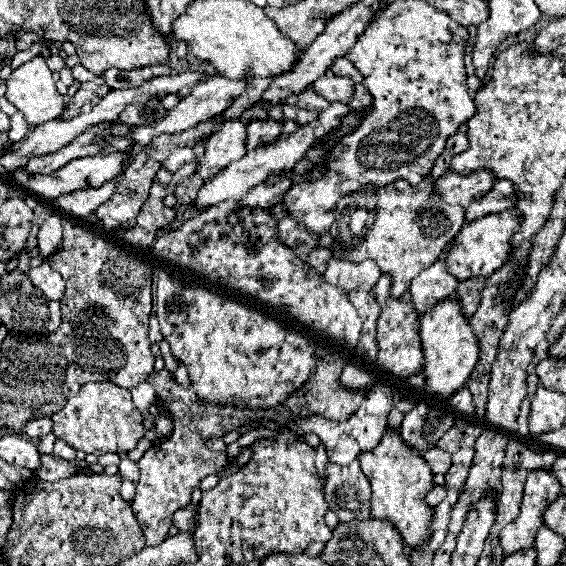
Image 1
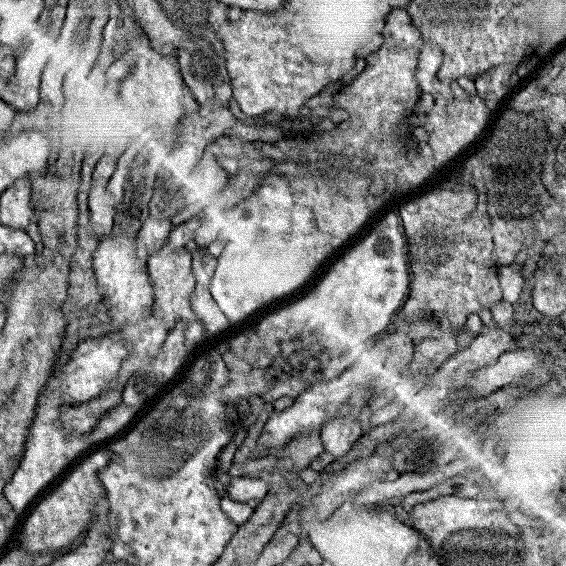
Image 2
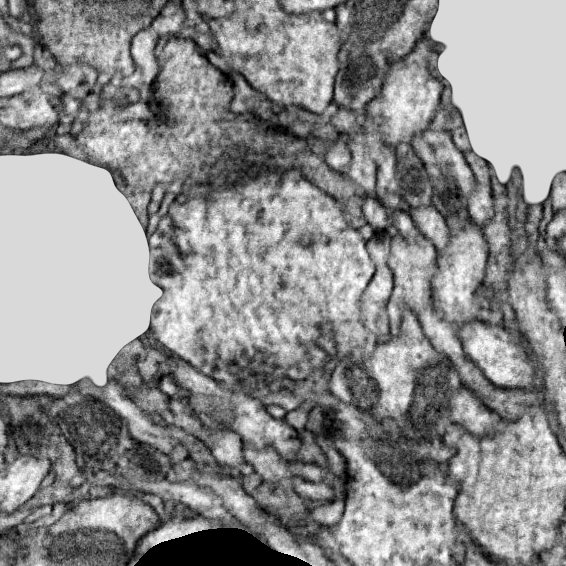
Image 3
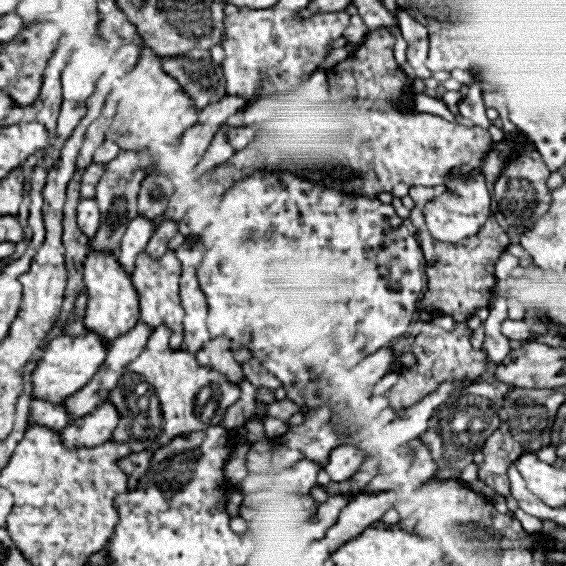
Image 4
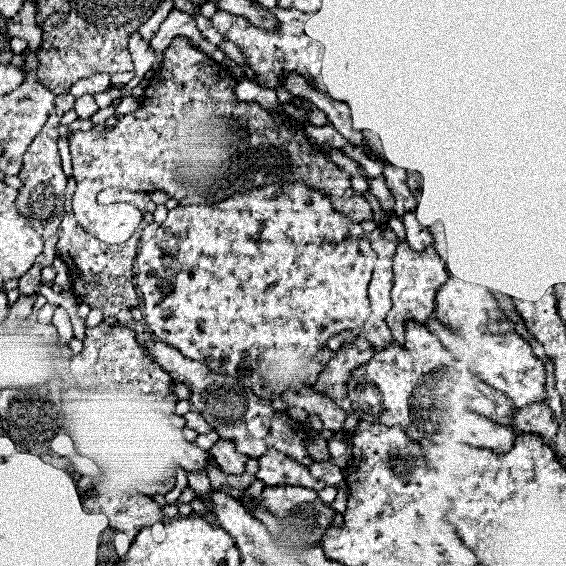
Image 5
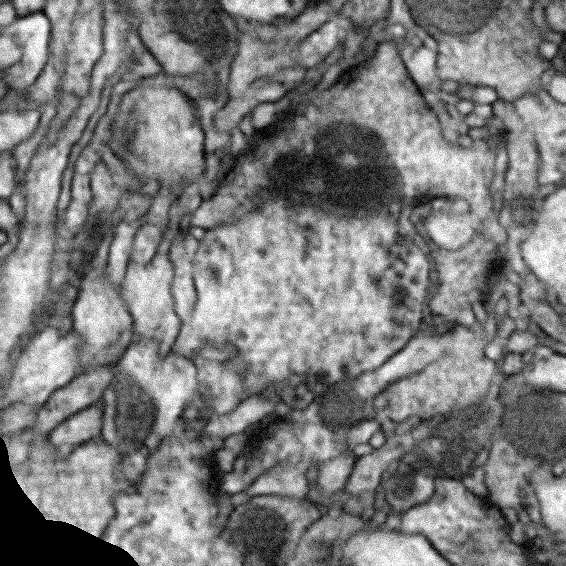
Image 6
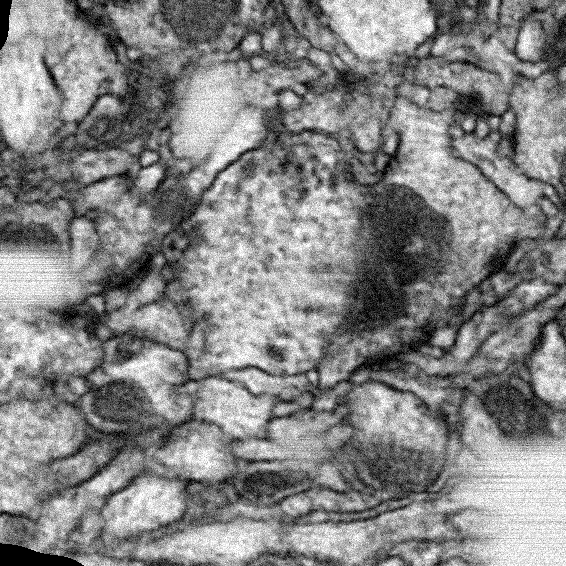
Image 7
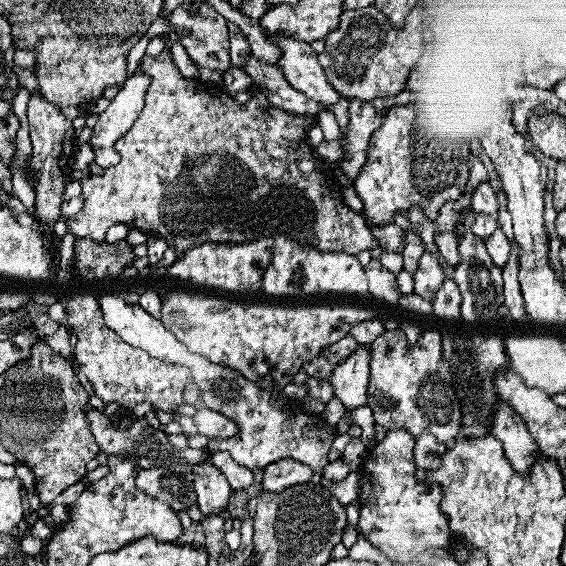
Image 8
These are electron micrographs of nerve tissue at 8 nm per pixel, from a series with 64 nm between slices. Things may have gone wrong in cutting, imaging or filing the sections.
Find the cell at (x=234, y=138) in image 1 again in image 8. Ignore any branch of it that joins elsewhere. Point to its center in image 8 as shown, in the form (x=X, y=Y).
(x=239, y=479)

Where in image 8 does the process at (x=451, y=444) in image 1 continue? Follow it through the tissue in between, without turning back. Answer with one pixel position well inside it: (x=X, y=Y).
(x=484, y=202)

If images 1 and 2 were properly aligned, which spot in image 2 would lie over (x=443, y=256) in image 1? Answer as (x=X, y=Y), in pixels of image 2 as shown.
(x=139, y=354)

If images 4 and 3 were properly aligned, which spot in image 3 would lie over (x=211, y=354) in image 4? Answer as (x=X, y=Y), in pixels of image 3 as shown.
(x=360, y=346)

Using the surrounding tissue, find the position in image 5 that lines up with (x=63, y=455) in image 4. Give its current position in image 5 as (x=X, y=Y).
(x=507, y=453)

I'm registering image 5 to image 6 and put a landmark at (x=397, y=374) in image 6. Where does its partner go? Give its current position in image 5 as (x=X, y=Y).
(x=169, y=368)

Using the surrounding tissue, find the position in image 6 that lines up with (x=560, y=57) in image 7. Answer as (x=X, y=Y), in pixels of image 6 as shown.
(x=561, y=58)

